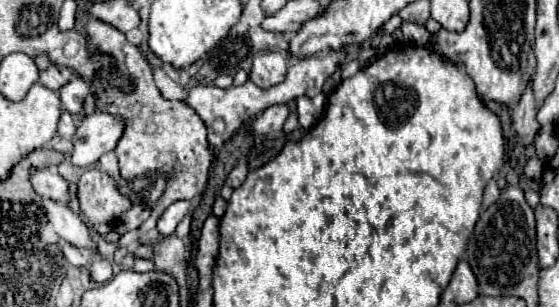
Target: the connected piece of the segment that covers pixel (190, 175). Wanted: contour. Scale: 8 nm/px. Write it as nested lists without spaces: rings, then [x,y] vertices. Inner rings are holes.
[[[90,19],[86,23],[86,33],[90,51],[110,55],[114,61],[112,73],[108,73],[108,69],[102,69],[94,81],[88,81],[88,85],[98,111],[120,115],[126,121],[124,135],[114,149],[120,165],[120,177],[134,179],[138,175],[144,175],[146,171],[174,173],[174,179],[168,181],[164,195],[160,197],[158,204],[151,208],[148,220],[138,229],[125,233],[117,242],[118,248],[126,248],[131,252],[145,241],[150,241],[153,245],[160,243],[159,238],[163,236],[156,229],[156,224],[168,205],[178,199],[192,199],[198,193],[204,193],[214,155],[208,149],[206,125],[198,119],[198,115],[194,115],[194,109],[190,109],[182,101],[170,101],[162,97],[154,83],[150,65],[142,57],[138,47],[124,37],[124,33],[98,19]],[[122,81],[128,83],[132,89],[124,91]]]

